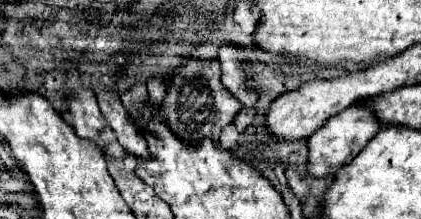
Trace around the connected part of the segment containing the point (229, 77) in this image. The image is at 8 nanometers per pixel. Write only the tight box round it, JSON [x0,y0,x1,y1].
[219,44,257,106]

